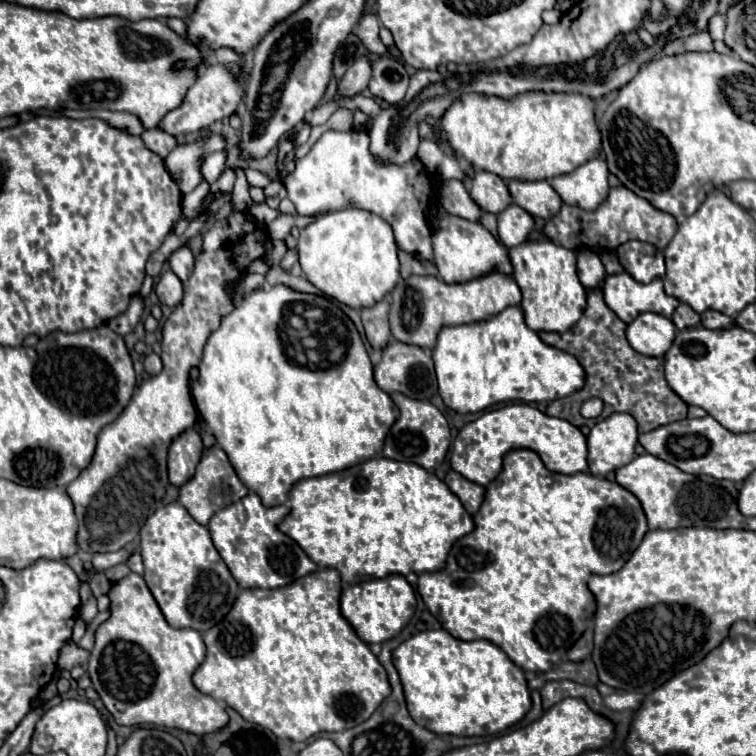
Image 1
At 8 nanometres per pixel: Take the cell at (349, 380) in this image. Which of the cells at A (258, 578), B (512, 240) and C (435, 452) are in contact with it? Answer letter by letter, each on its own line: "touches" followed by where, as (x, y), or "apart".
A: touches (262, 500)
B: apart
C: touches (392, 424)

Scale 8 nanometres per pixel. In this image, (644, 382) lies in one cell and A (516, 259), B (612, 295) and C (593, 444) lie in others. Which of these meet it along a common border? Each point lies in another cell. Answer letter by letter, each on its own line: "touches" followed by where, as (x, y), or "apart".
A: touches (574, 324)
B: touches (610, 308)
C: touches (619, 412)

